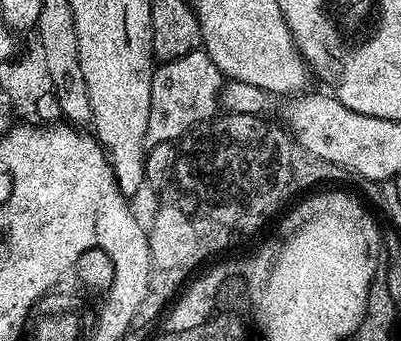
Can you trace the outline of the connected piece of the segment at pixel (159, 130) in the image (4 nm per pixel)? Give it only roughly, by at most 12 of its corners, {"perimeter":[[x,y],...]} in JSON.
{"perimeter":[[205,50],[159,63],[148,137],[181,138],[219,111]]}

